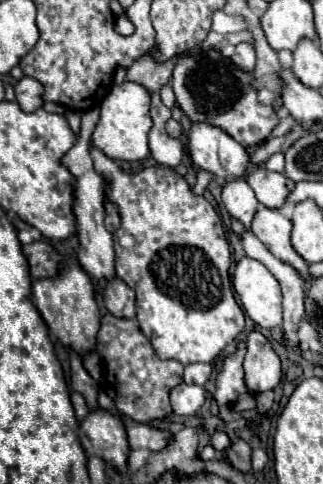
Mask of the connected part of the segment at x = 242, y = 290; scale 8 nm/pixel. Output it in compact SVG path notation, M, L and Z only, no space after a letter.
M243 257L233 273L233 287L245 307L245 313L261 327L281 325L281 285L269 269L257 259Z

